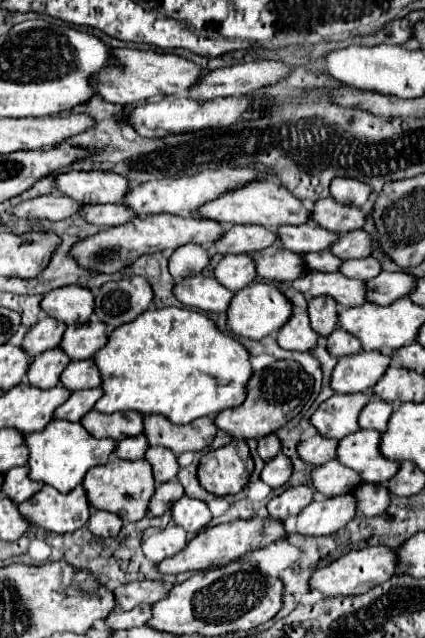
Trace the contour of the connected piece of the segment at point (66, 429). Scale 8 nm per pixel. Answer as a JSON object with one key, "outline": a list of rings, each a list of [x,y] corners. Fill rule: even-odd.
{"outline":[[[51,420],[51,424],[41,430],[25,436],[25,442],[29,446],[31,458],[29,458],[29,478],[41,480],[59,492],[71,492],[75,486],[79,486],[87,474],[89,468],[107,464],[111,454],[115,452],[117,442],[111,438],[97,440],[91,436],[79,422],[73,424],[69,420]]]}

